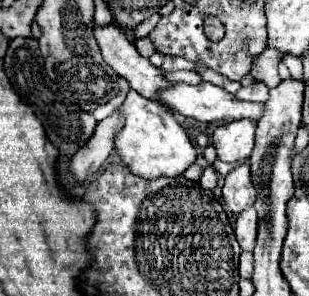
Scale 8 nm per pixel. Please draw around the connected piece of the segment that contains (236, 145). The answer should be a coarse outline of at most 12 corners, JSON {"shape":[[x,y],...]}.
{"shape":[[228,122],[210,144],[222,162],[242,162],[254,148],[256,122]]}

